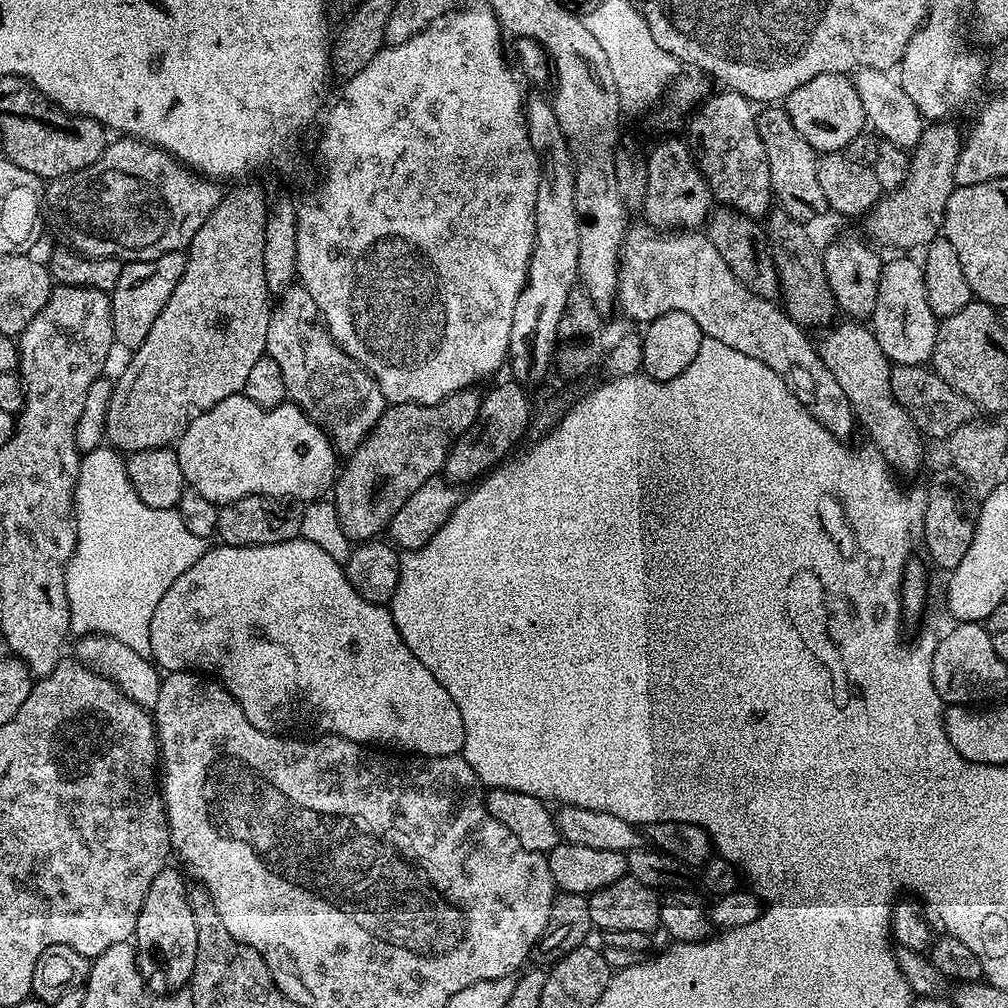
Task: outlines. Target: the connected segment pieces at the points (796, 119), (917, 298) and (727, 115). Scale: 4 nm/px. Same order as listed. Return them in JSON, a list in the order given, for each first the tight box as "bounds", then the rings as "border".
[{"bounds":[782,72,866,154],"border":[[[823,72],[818,78],[810,78],[810,82],[802,82],[802,86],[783,101],[782,107],[790,122],[794,122],[794,130],[820,154],[843,153],[850,141],[866,128],[862,98],[855,83],[839,72]]]},{"bounds":[870,260,938,365],"border":[[[892,260],[880,269],[880,285],[878,286],[878,302],[870,317],[872,333],[878,338],[878,346],[882,346],[882,354],[893,364],[927,365],[932,359],[938,317],[931,312],[927,302],[927,288],[924,285],[924,269],[912,260]]]},{"bounds":[687,90,774,218],"border":[[[720,90],[717,96],[711,96],[695,109],[691,117],[692,125],[688,128],[687,139],[694,145],[700,172],[713,197],[723,207],[734,208],[753,218],[767,217],[773,207],[774,197],[766,150],[756,129],[757,113],[752,112],[753,105],[750,101],[737,92]]]}]

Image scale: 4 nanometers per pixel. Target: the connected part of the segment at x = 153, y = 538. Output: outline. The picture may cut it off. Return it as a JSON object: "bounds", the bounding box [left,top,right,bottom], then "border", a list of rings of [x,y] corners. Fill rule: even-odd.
{"bounds":[66,446,209,657],"border":[[[101,446],[81,455],[74,507],[76,549],[66,570],[71,635],[76,638],[93,634],[109,636],[122,642],[122,646],[130,646],[130,650],[139,656],[147,657],[150,653],[150,618],[158,602],[162,602],[162,594],[166,594],[166,590],[174,586],[174,581],[208,552],[209,541],[193,534],[186,522],[182,522],[176,508],[158,510],[146,506],[130,482],[125,457],[111,446]]]}

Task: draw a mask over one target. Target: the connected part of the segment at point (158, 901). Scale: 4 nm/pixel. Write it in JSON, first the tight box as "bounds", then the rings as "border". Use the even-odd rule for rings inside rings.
{"bounds":[134,866,198,994],"border":[[[165,866],[154,882],[150,882],[146,902],[142,902],[142,910],[138,914],[134,946],[142,946],[141,957],[150,954],[150,958],[139,961],[140,973],[149,993],[171,994],[181,991],[191,981],[196,965],[198,926],[194,926],[194,910],[188,901],[190,888],[184,885],[185,873],[179,867],[172,867]]]}

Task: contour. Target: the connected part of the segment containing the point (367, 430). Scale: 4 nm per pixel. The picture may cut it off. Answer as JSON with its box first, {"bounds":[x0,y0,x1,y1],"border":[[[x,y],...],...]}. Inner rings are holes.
{"bounds":[266,286,386,454],"border":[[[293,286],[287,288],[282,293],[279,293],[277,302],[275,301],[274,307],[271,309],[269,318],[268,318],[268,329],[266,330],[266,346],[268,351],[266,355],[270,357],[274,362],[278,362],[278,370],[282,370],[282,382],[286,382],[286,390],[288,391],[288,400],[291,403],[296,404],[297,407],[301,409],[308,416],[308,419],[312,421],[313,424],[316,424],[317,427],[321,429],[328,440],[331,441],[332,448],[335,449],[337,453],[350,454],[356,449],[356,447],[367,438],[372,432],[372,428],[378,422],[378,418],[384,413],[386,407],[386,401],[382,390],[378,390],[378,386],[374,382],[372,375],[366,371],[366,369],[361,366],[358,362],[354,362],[354,358],[350,358],[346,353],[342,351],[339,344],[335,344],[332,340],[332,337],[328,335],[327,331],[323,327],[317,326],[317,328],[312,328],[312,323],[317,323],[318,313],[316,311],[316,303],[314,298],[310,298],[310,294],[305,290],[303,286]]]}

